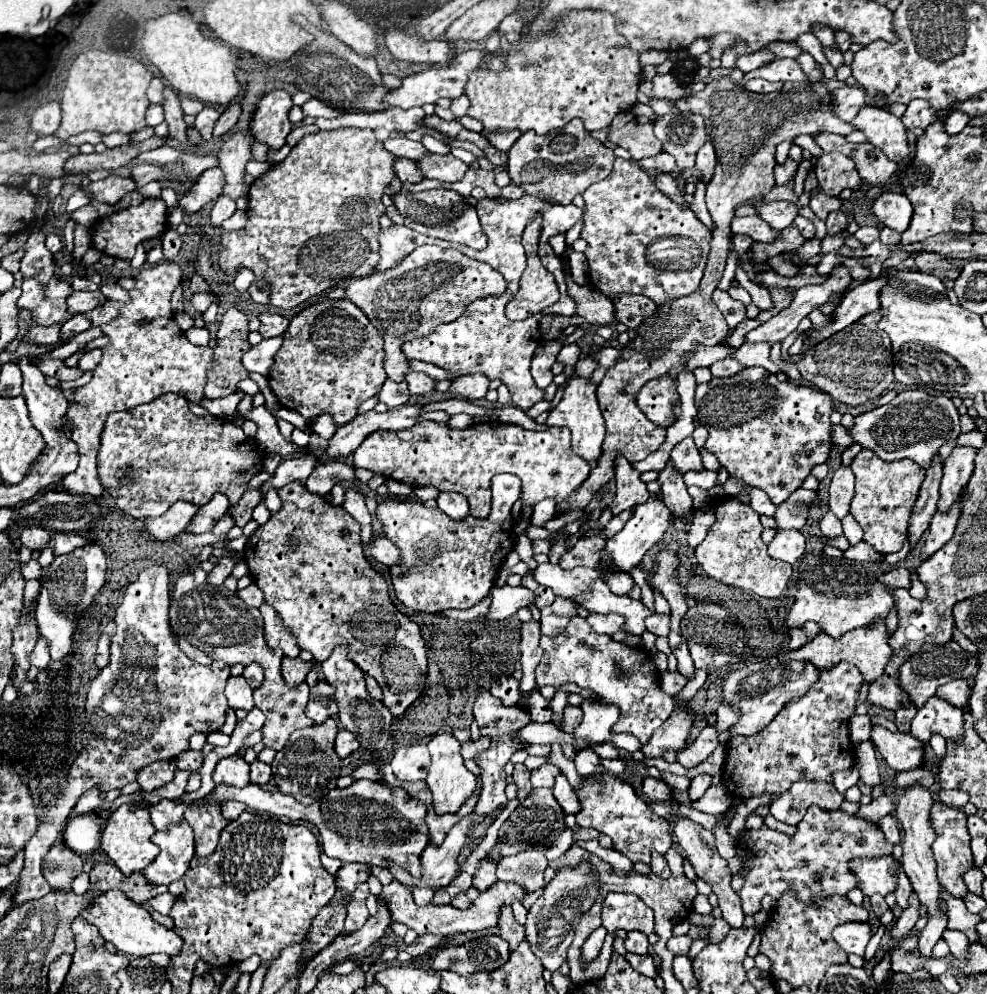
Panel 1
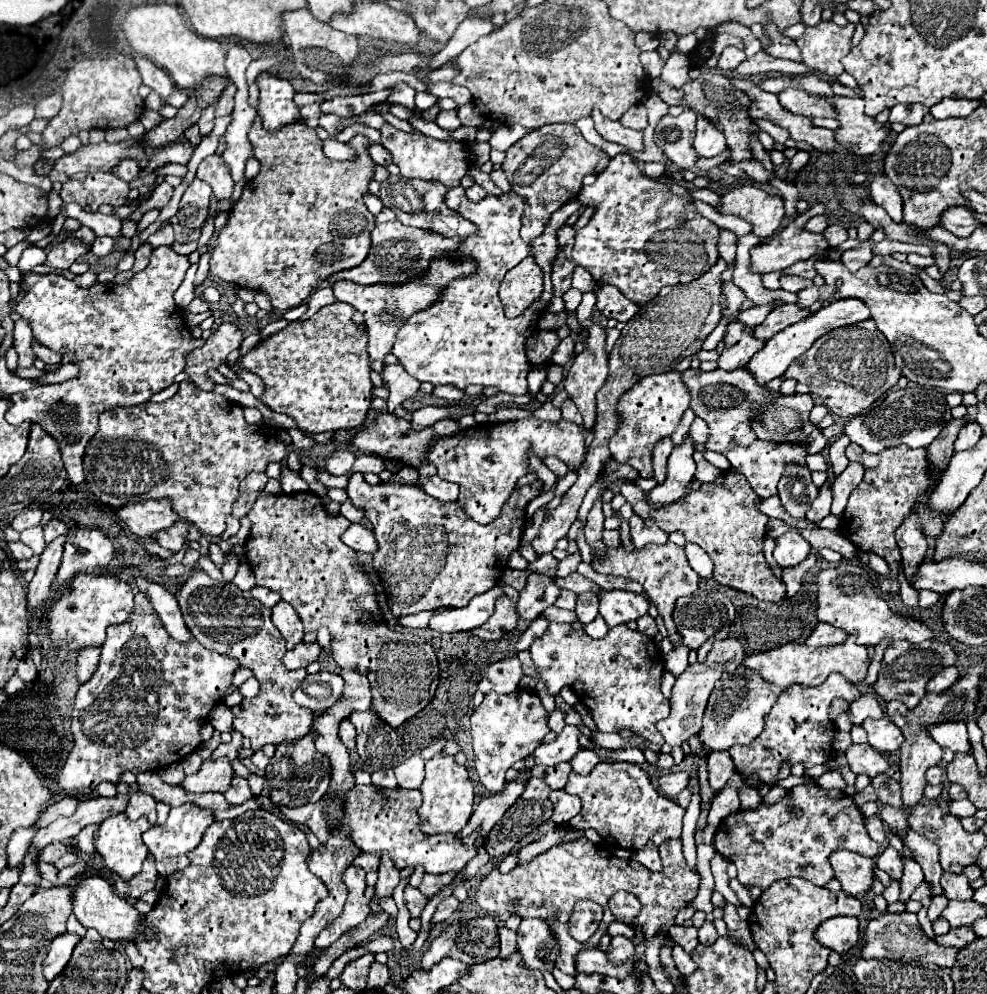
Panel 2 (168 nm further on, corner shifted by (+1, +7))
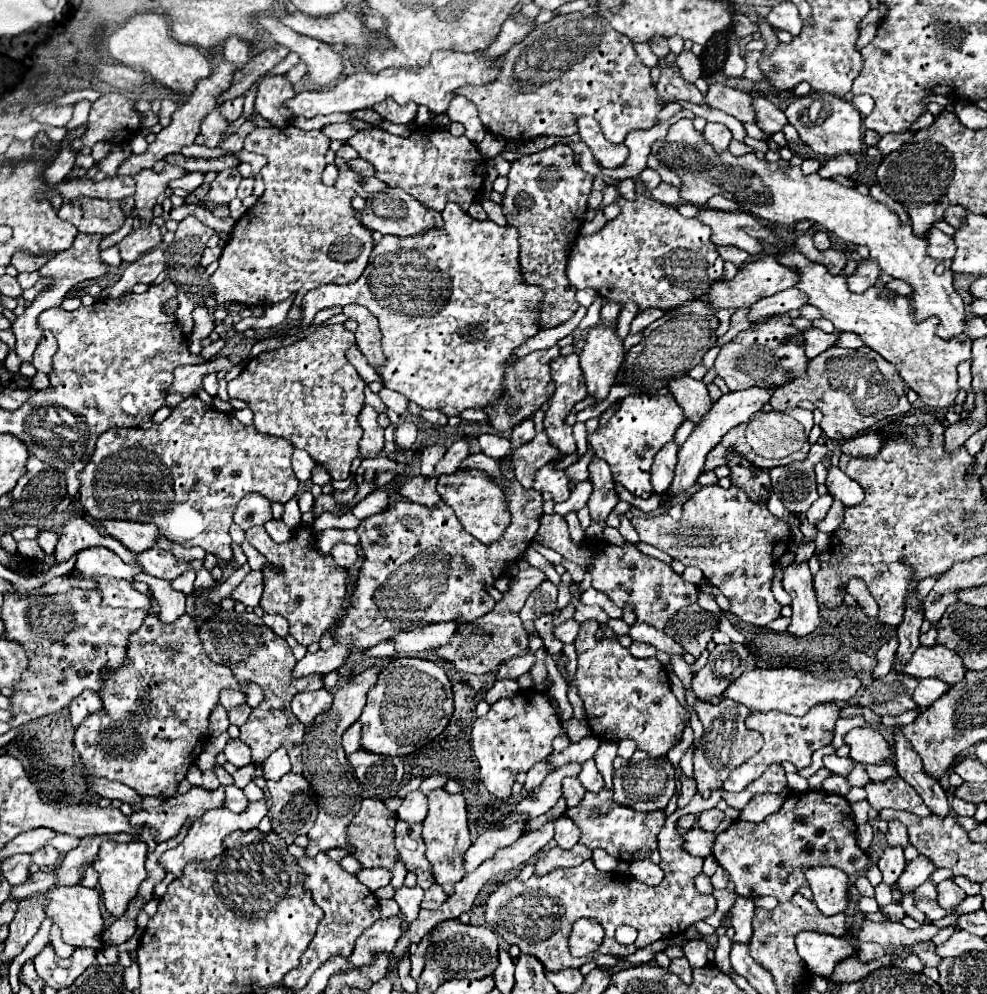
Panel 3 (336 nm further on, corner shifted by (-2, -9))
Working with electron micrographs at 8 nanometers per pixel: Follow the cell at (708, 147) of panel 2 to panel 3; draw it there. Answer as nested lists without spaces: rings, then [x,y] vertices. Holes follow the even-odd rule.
[[[706,124],[704,138],[720,154],[720,152],[724,152],[728,148],[728,144],[732,140],[732,134],[730,134],[730,130],[724,124]]]

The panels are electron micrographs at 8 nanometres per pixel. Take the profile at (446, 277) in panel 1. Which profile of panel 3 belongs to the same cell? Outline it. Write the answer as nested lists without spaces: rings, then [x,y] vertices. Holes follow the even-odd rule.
[[[358,304],[344,306],[344,314],[358,322],[356,346],[368,358],[370,366],[376,368],[376,366],[384,364],[384,356],[382,356],[382,350],[380,350],[380,336],[382,334],[380,334],[380,328],[378,328],[378,320],[366,308],[362,308]]]

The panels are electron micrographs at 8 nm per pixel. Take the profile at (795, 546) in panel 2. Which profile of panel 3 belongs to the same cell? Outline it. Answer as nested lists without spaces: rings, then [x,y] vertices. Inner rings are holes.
[[[792,564],[784,570],[784,590],[792,596],[792,622],[788,626],[788,634],[792,636],[808,636],[818,624],[818,604],[816,592],[812,584],[812,572],[808,564]]]

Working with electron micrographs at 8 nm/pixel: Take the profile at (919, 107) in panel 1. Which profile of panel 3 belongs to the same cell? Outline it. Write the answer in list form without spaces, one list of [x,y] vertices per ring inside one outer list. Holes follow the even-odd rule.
[[[900,132],[900,134],[888,134],[884,136],[876,146],[882,154],[890,154],[894,150],[898,150],[906,140],[910,140],[914,136],[914,132]]]

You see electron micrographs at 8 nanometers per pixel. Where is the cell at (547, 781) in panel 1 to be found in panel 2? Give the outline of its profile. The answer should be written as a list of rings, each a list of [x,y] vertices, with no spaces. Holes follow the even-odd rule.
[[[563,762],[563,764],[557,764],[557,766],[537,764],[537,766],[531,768],[531,776],[541,778],[541,780],[543,780],[547,786],[551,786],[553,790],[555,790],[555,788],[565,788],[569,772],[571,772],[571,764],[569,764],[569,762]]]

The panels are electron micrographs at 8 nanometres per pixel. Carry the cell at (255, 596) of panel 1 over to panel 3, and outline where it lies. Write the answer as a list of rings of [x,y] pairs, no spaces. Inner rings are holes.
[[[264,614],[262,620],[264,620],[264,624],[266,624],[274,634],[286,638],[286,634],[288,634],[288,622],[286,622],[282,616],[278,616],[278,614]]]

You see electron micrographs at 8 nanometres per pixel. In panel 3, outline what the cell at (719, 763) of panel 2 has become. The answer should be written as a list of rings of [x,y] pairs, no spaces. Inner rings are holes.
[[[722,790],[714,792],[706,799],[696,793],[688,805],[678,808],[672,816],[666,818],[666,824],[658,834],[658,851],[661,857],[659,866],[664,869],[664,880],[658,886],[642,886],[640,882],[628,878],[628,874],[622,872],[600,872],[594,868],[592,860],[586,860],[584,864],[574,868],[558,868],[546,876],[532,876],[528,882],[512,878],[510,882],[502,884],[494,894],[490,894],[486,904],[488,926],[508,944],[518,946],[518,940],[526,940],[526,946],[520,950],[538,958],[550,972],[558,972],[564,968],[580,968],[586,962],[586,958],[576,958],[568,950],[572,924],[578,918],[594,918],[598,924],[602,924],[604,940],[598,946],[596,954],[600,952],[628,956],[656,940],[682,934],[694,922],[706,920],[710,914],[714,914],[716,900],[712,894],[700,894],[696,890],[694,878],[702,872],[704,860],[698,856],[690,856],[682,848],[676,822],[687,813],[696,815],[714,808],[720,796]],[[622,924],[628,924],[638,930],[638,938],[630,946],[622,946],[614,938],[614,930]]]

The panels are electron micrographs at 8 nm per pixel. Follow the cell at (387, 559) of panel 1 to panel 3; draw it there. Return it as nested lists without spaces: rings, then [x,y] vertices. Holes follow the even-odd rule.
[[[336,544],[330,550],[330,556],[334,558],[334,562],[338,566],[348,568],[350,564],[354,564],[358,560],[358,550],[356,550],[356,546],[350,546],[350,544]]]

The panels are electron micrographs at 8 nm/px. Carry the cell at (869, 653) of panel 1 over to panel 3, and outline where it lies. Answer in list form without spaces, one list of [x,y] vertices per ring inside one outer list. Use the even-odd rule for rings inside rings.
[[[770,668],[770,670],[750,670],[742,674],[738,680],[734,680],[722,698],[736,700],[738,704],[750,708],[752,712],[784,712],[792,716],[804,716],[812,706],[822,702],[838,702],[838,700],[850,700],[858,690],[862,682],[856,676],[846,676],[840,680],[822,680],[814,676],[808,670],[798,668]]]

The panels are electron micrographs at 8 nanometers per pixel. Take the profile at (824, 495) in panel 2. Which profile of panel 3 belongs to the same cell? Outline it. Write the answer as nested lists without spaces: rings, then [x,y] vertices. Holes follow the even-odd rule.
[[[830,494],[820,496],[820,498],[810,506],[810,510],[806,512],[808,522],[810,522],[810,524],[814,524],[814,526],[816,526],[816,524],[820,524],[820,522],[826,518],[826,514],[828,514],[830,506],[832,506],[832,496],[830,496]]]

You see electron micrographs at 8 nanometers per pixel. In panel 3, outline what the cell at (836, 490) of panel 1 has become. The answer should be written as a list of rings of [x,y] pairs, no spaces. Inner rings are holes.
[[[838,466],[828,468],[826,482],[834,482],[832,484],[832,496],[834,496],[834,500],[842,502],[844,506],[860,504],[864,498],[864,490],[852,478],[848,478]]]

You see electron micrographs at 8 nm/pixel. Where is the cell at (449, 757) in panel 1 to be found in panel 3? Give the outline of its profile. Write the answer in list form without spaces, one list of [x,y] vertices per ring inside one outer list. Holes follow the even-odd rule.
[[[442,788],[428,794],[428,816],[424,820],[422,838],[426,842],[426,856],[432,864],[432,878],[446,894],[454,892],[454,884],[464,878],[464,854],[470,848],[470,830],[466,820],[466,802],[462,794],[448,794]]]

